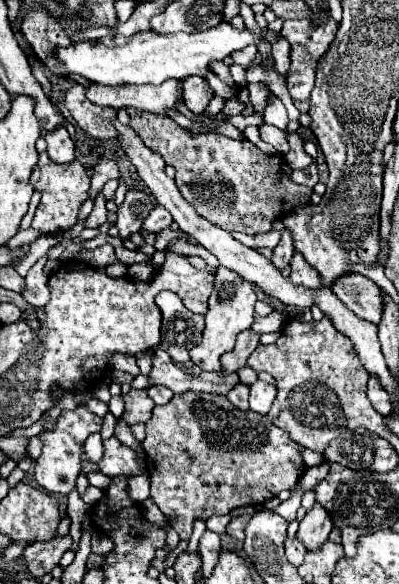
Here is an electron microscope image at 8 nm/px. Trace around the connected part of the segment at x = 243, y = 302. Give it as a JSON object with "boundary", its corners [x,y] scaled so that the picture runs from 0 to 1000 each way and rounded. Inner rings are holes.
{"boundary":[[[541,457],[536,467],[536,495],[521,512],[521,533],[516,533],[516,563],[506,587],[496,594],[476,598],[476,615],[506,628],[511,635],[546,635],[551,632],[551,608],[576,601],[586,594],[591,577],[627,563],[637,553],[637,522],[647,515],[642,502],[642,485],[617,481],[596,474],[581,461],[566,457]]]}

